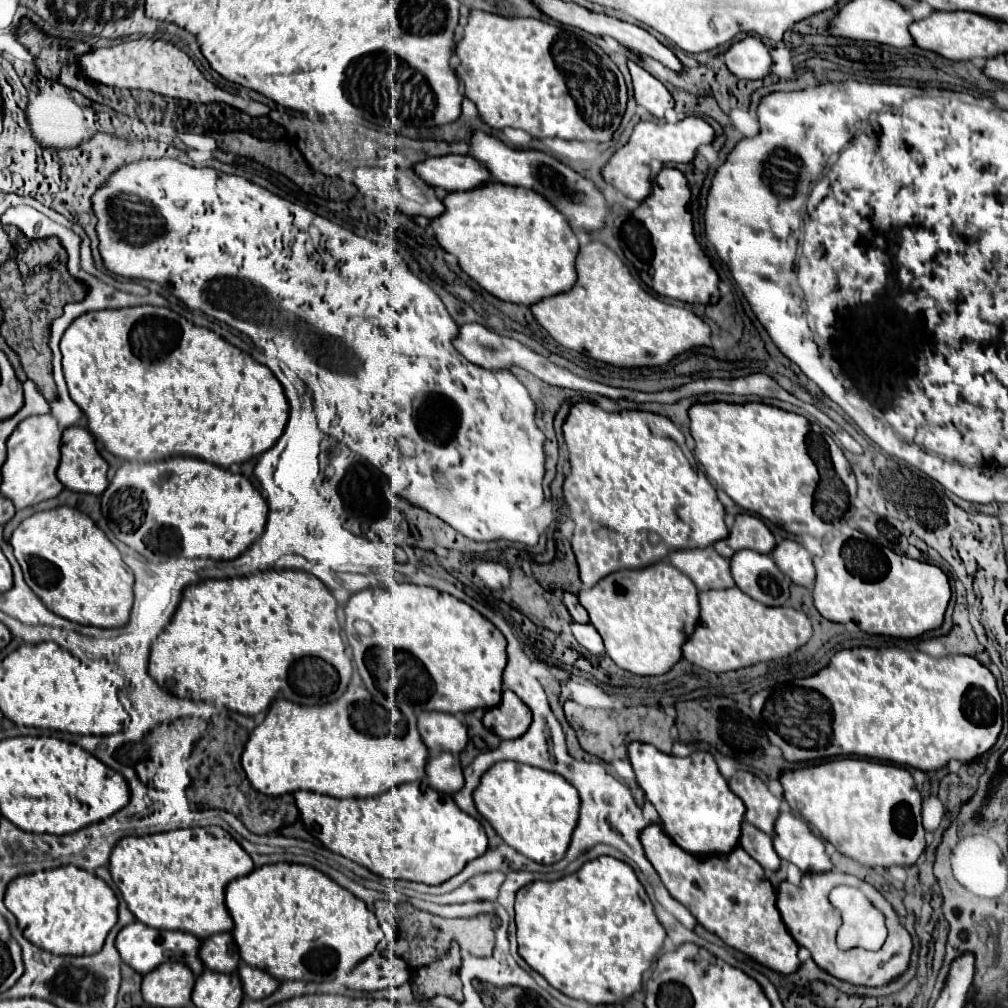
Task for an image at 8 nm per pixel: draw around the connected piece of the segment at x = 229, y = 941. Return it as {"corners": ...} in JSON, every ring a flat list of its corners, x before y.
{"corners":[[231,932,215,934,203,940,199,958,209,970,215,970,215,972,235,972,235,968,241,962,241,956]]}

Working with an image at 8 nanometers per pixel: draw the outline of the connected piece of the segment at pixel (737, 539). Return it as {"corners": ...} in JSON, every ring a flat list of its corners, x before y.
{"corners":[[739,514,735,518,735,526,731,528,729,536,725,540,719,540,715,544,715,550,721,556,731,558,735,552,745,548,761,554,769,554,771,548,775,548,775,538,759,518,749,514]]}

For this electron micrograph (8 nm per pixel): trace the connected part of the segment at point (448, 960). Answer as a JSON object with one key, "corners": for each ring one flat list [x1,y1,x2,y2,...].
{"corners":[[453,942,449,954,425,968,419,968,411,976,411,988,417,1000,429,1000,437,994,445,994,457,1002,463,1000,461,986,459,986,459,966,461,966,461,952,459,946]]}

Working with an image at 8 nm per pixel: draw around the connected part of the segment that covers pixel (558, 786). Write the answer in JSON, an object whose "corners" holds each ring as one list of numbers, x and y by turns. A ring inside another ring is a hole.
{"corners":[[497,762,495,766,491,766,483,774,481,784,475,788,473,800,479,814,495,828,495,832,503,838,505,844,509,844,519,854,539,864,555,864,565,856,571,842,571,834,579,820,579,806,581,806,579,792,563,776,519,762]]}

